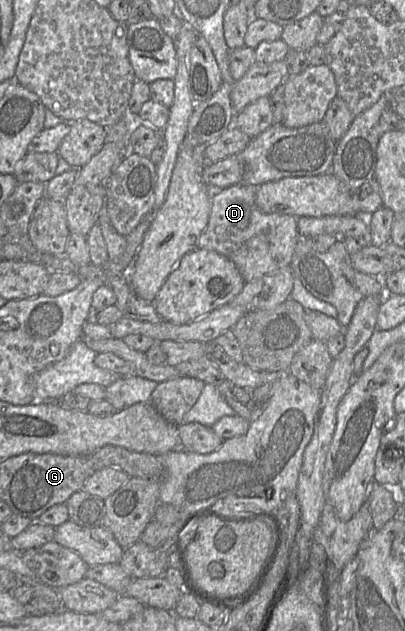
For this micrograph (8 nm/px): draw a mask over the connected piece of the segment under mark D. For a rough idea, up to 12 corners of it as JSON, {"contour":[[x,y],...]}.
{"contour":[[257,187],[213,190],[197,248],[245,282],[290,266],[297,218],[263,213]]}

